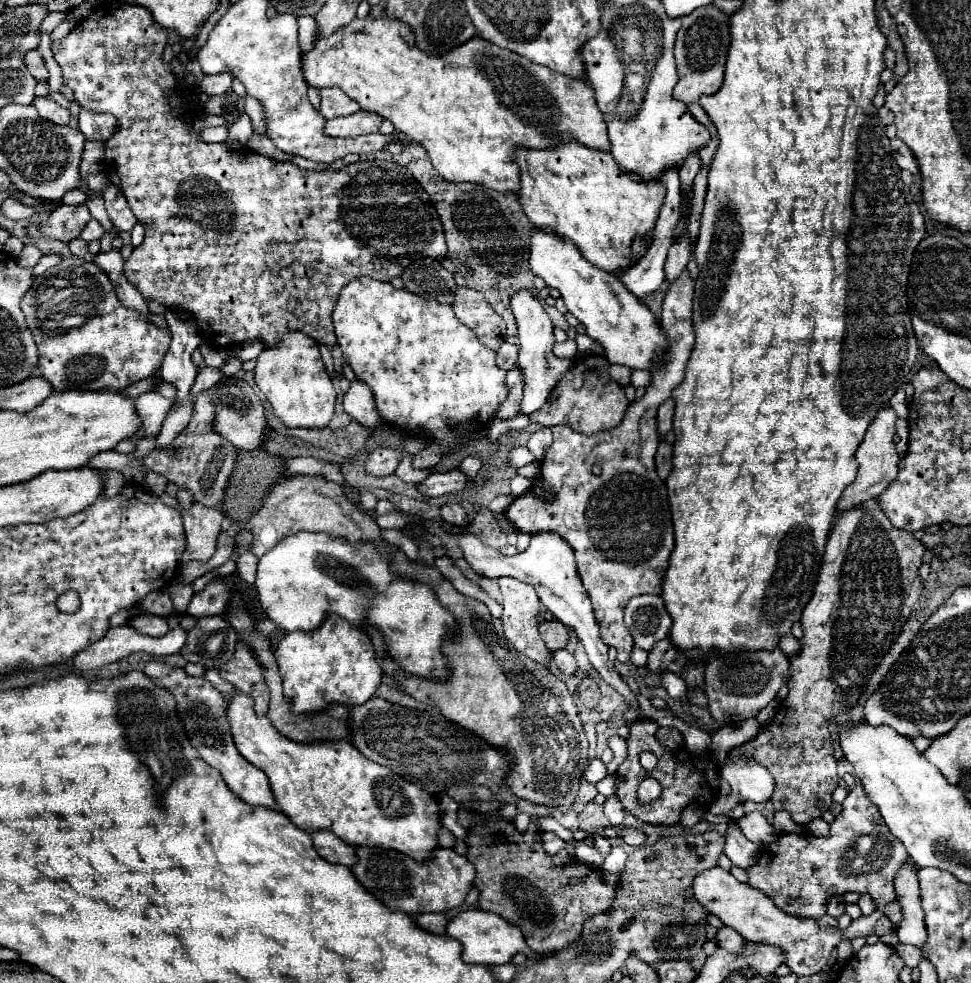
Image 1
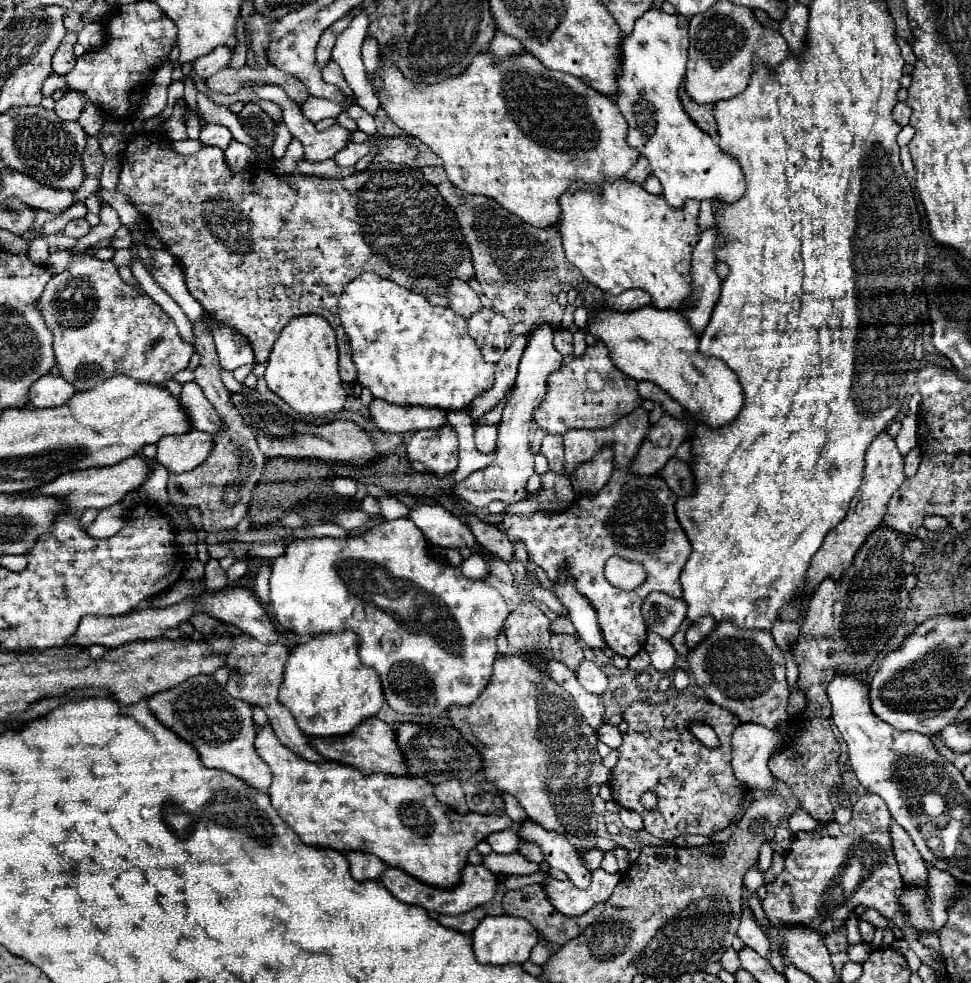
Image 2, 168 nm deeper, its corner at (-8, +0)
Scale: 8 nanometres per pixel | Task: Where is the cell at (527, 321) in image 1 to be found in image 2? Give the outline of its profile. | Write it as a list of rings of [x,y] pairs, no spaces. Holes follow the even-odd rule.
[[[540,325],[532,331],[530,343],[522,355],[522,361],[518,365],[518,377],[512,389],[512,395],[508,397],[504,411],[502,411],[502,421],[498,425],[498,443],[495,448],[495,461],[482,469],[472,473],[468,479],[464,479],[460,485],[456,485],[456,495],[474,507],[488,507],[492,501],[502,501],[502,503],[516,503],[526,499],[526,481],[534,473],[534,453],[530,449],[528,441],[528,429],[532,415],[536,407],[544,399],[546,391],[546,379],[552,371],[558,371],[562,365],[562,355],[554,351],[552,345],[554,331],[548,325]]]

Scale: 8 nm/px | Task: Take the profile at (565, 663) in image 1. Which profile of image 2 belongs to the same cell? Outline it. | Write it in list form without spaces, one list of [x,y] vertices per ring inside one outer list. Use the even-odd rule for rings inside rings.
[[[584,661],[580,665],[580,671],[578,671],[578,681],[580,685],[590,691],[590,693],[596,693],[596,695],[602,695],[608,691],[608,677],[604,675],[604,671],[592,663],[592,661]]]

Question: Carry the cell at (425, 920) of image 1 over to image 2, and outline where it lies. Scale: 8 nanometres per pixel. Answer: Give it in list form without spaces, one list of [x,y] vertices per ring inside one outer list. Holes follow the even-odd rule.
[[[476,907],[468,913],[464,913],[464,915],[440,915],[438,921],[444,927],[450,927],[450,929],[456,929],[456,931],[462,931],[462,933],[472,933],[484,917],[486,917],[486,911],[482,907]]]

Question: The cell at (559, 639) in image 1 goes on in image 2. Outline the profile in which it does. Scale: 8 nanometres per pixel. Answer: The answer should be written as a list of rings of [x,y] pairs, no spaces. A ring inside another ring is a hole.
[[[552,635],[550,651],[556,661],[562,661],[572,671],[576,671],[578,665],[584,661],[582,645],[572,635]]]

